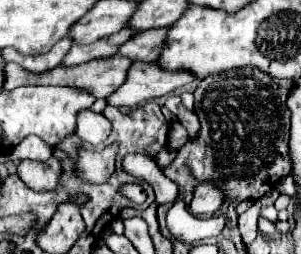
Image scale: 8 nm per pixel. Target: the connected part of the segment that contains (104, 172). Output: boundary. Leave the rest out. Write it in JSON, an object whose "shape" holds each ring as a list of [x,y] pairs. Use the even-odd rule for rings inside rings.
{"shape":[[[109,144],[103,150],[87,150],[77,148],[77,162],[75,162],[75,174],[91,184],[103,184],[113,172],[115,172],[115,156],[119,152],[119,146]]]}

